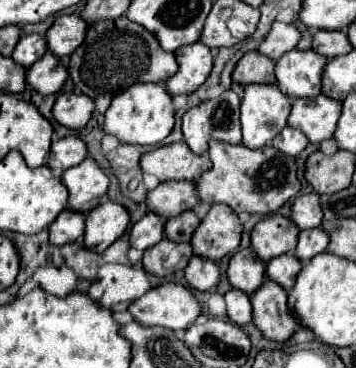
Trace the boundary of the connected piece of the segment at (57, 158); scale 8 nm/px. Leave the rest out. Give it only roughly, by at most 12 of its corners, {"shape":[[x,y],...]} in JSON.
{"shape":[[77,135],[51,145],[47,165],[69,169],[87,157]]}

